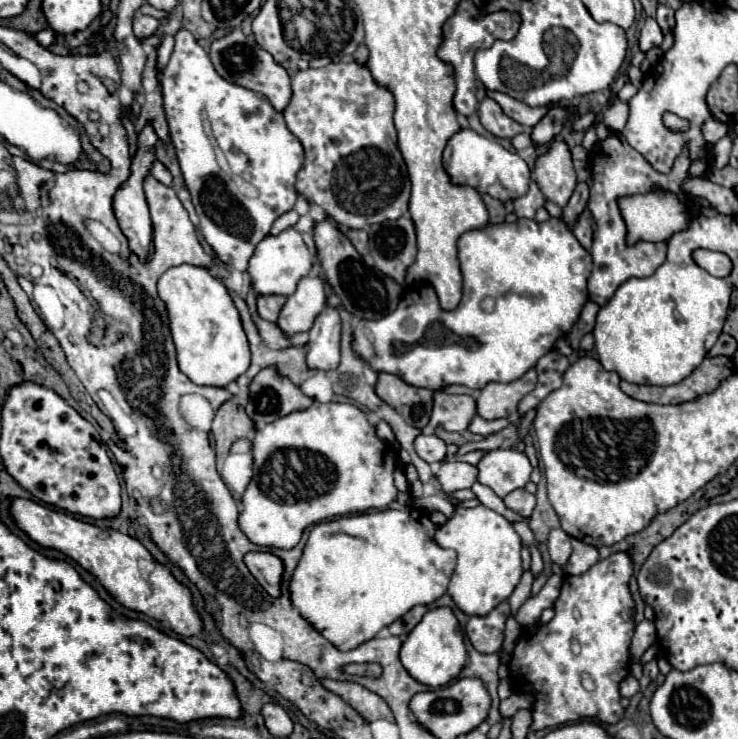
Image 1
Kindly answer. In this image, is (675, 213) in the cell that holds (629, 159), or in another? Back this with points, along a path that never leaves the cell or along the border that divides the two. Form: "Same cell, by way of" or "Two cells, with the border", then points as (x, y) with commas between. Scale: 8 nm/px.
Two cells, with the border (627, 241), (627, 225), (619, 208), (619, 200), (621, 198), (649, 194), (649, 192), (665, 191), (678, 196), (679, 200), (688, 207)

